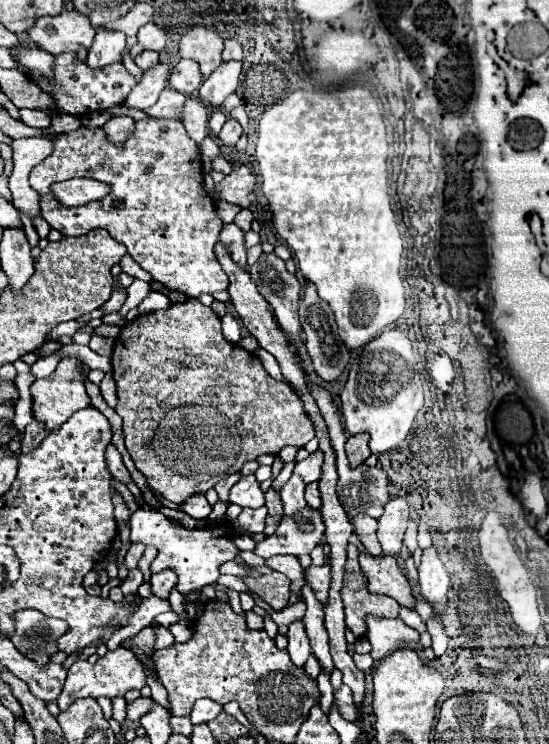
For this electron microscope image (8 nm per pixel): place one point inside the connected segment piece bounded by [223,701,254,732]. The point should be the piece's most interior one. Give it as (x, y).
(232, 708)

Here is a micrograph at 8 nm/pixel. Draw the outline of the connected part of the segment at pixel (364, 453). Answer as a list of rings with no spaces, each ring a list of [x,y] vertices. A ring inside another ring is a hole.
[[[359,433],[359,435],[351,435],[345,443],[345,451],[347,451],[347,457],[349,457],[349,465],[355,469],[359,463],[363,463],[371,451],[369,451],[369,437],[367,433]]]

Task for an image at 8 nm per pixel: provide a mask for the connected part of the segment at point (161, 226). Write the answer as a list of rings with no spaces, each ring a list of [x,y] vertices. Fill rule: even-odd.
[[[145,119],[137,121],[137,129],[133,137],[129,137],[123,147],[115,147],[107,141],[103,129],[77,129],[69,133],[61,133],[53,139],[55,151],[43,159],[29,175],[31,187],[41,193],[41,217],[63,235],[85,235],[93,229],[107,229],[113,239],[123,243],[129,255],[155,279],[165,287],[185,293],[187,297],[199,297],[201,293],[213,295],[215,291],[223,291],[229,285],[229,277],[217,261],[215,245],[219,241],[219,233],[223,229],[223,221],[217,215],[215,201],[207,195],[203,185],[203,169],[201,155],[181,121],[173,119]],[[71,177],[93,177],[111,185],[111,193],[99,201],[87,203],[83,207],[63,207],[59,205],[49,185],[55,181],[71,179]]]

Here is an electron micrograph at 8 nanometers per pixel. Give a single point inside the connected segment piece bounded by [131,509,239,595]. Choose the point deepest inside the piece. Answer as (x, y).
(195, 554)

